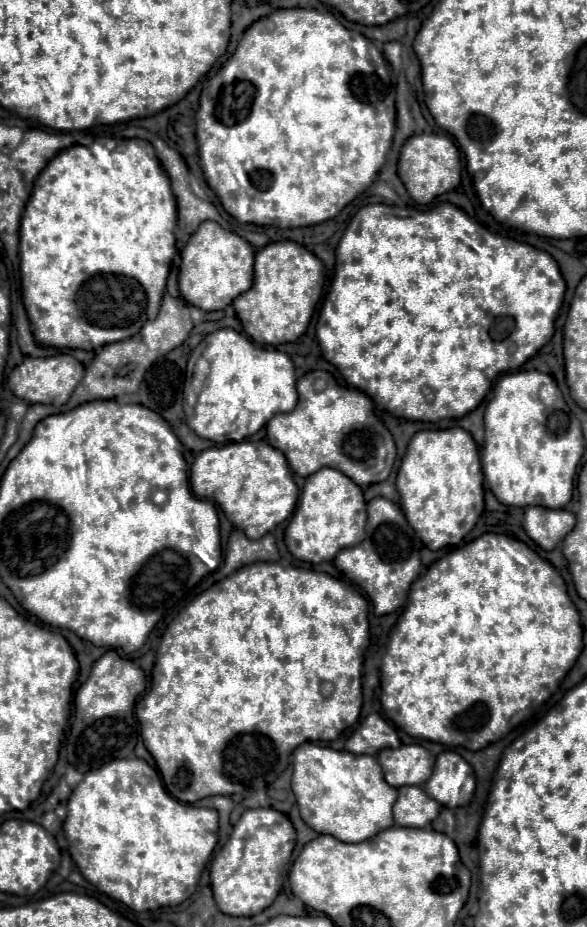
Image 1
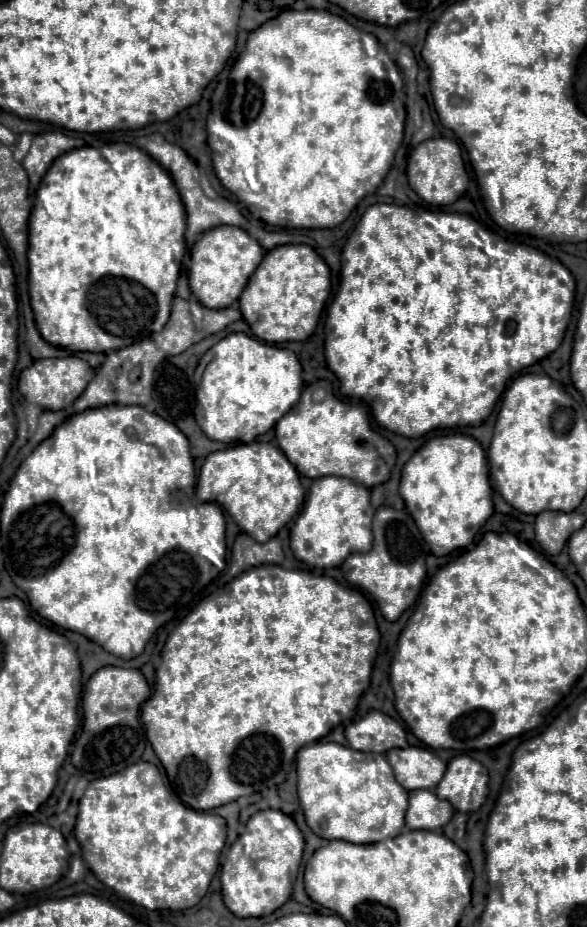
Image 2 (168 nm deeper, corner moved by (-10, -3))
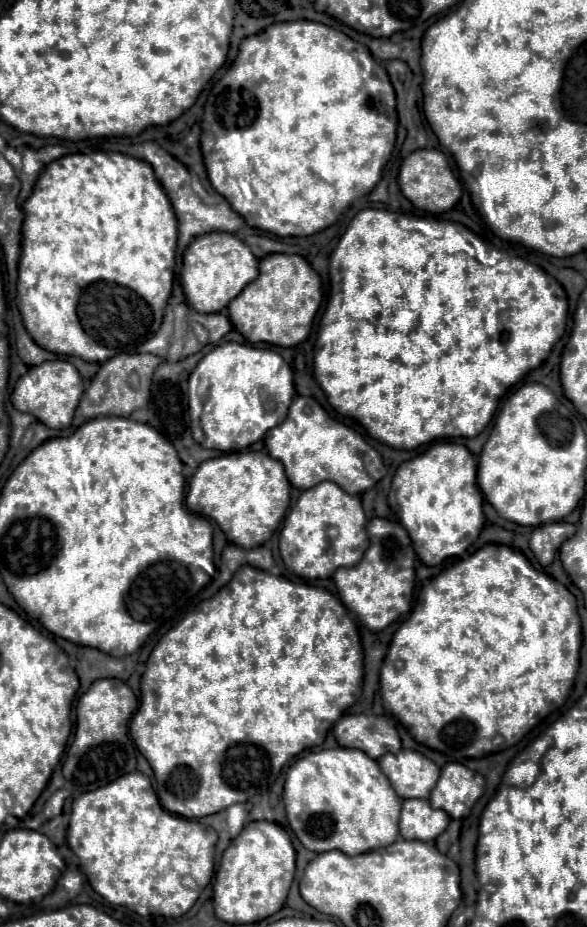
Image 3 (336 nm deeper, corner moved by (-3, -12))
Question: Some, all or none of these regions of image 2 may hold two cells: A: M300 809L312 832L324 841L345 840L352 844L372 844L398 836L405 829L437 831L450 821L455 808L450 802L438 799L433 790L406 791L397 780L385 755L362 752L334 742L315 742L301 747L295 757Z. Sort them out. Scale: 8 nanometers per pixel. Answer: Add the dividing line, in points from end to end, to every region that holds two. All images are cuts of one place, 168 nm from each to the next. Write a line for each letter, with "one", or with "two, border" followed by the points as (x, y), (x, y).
A: two, border (409, 791), (408, 804), (404, 815), (404, 825), (406, 827)

